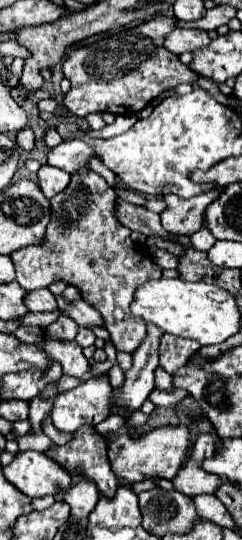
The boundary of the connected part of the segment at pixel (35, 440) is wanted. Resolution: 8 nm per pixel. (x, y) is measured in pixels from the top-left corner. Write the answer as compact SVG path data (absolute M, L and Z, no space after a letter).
M29 431L25 437L17 437L17 443L19 443L19 449L23 451L23 449L35 449L35 451L39 451L39 453L45 453L51 445L53 445L53 441L41 431L41 433L33 433L33 431Z

